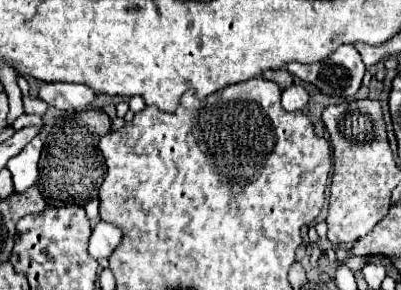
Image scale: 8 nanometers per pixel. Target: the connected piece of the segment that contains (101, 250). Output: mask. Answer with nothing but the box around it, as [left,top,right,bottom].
[90,221,122,259]

